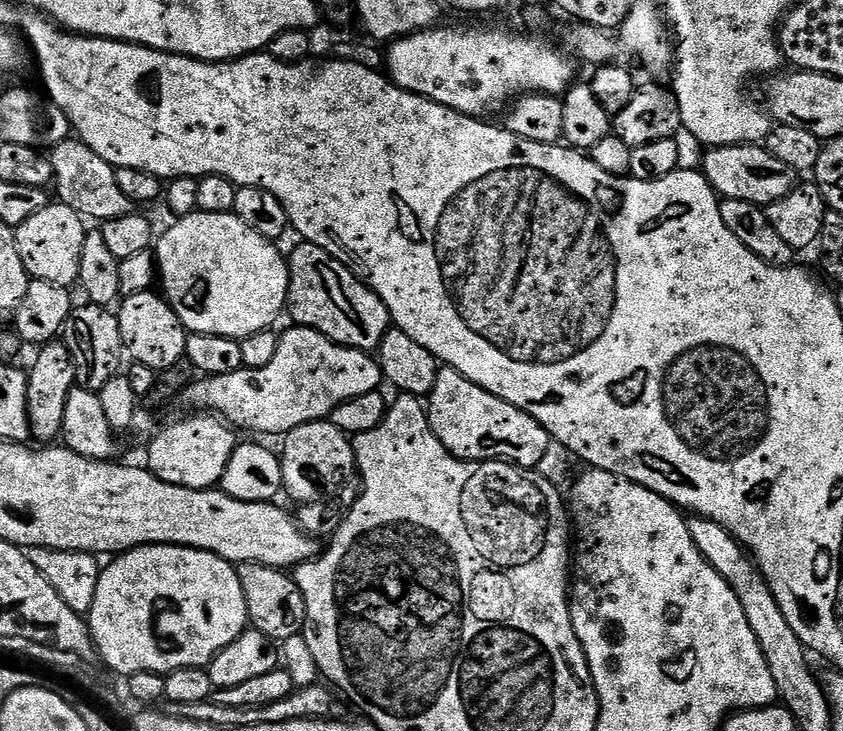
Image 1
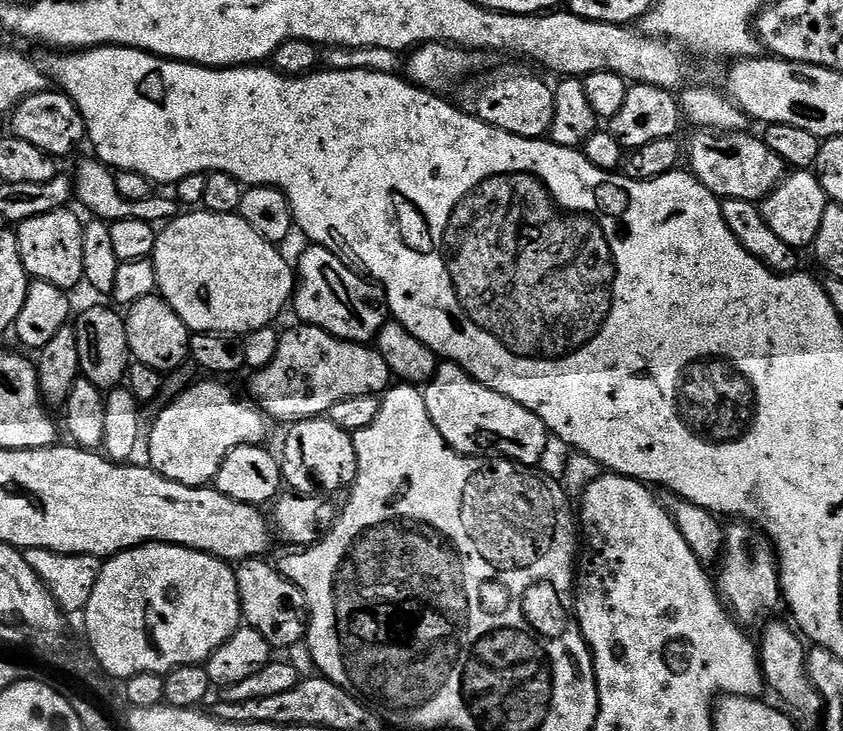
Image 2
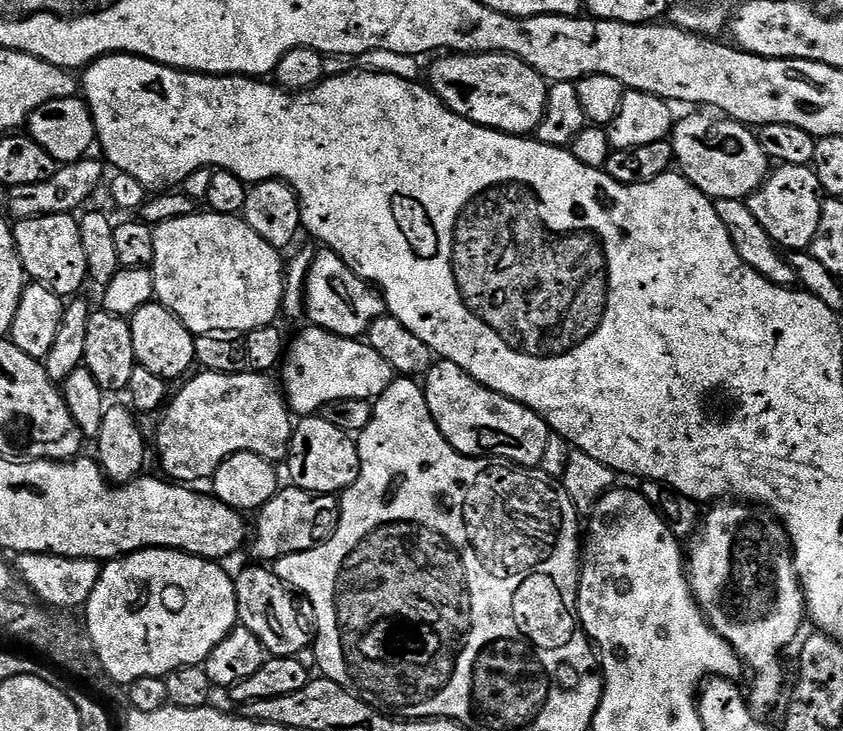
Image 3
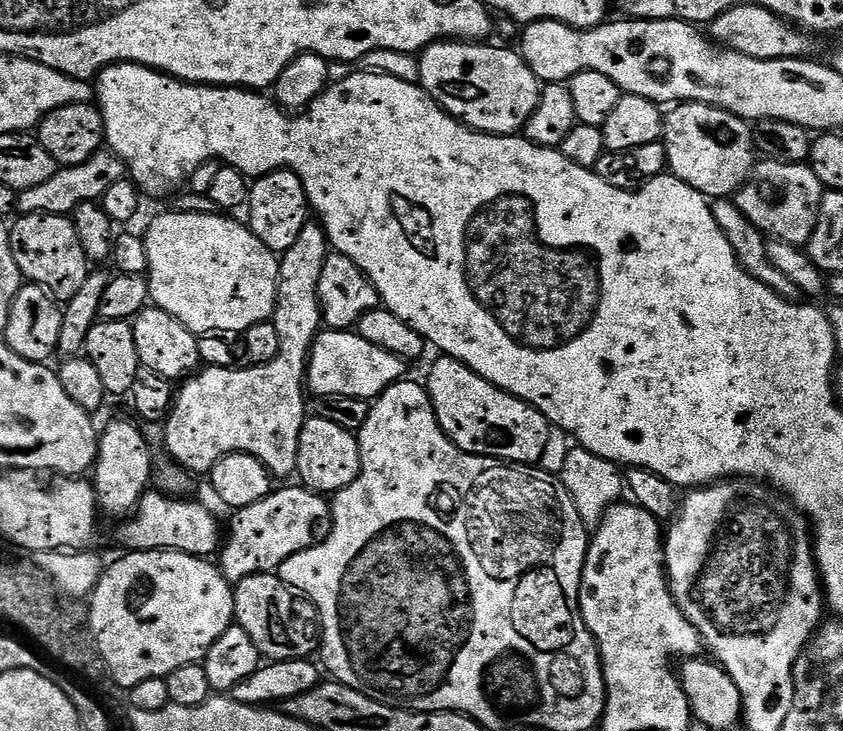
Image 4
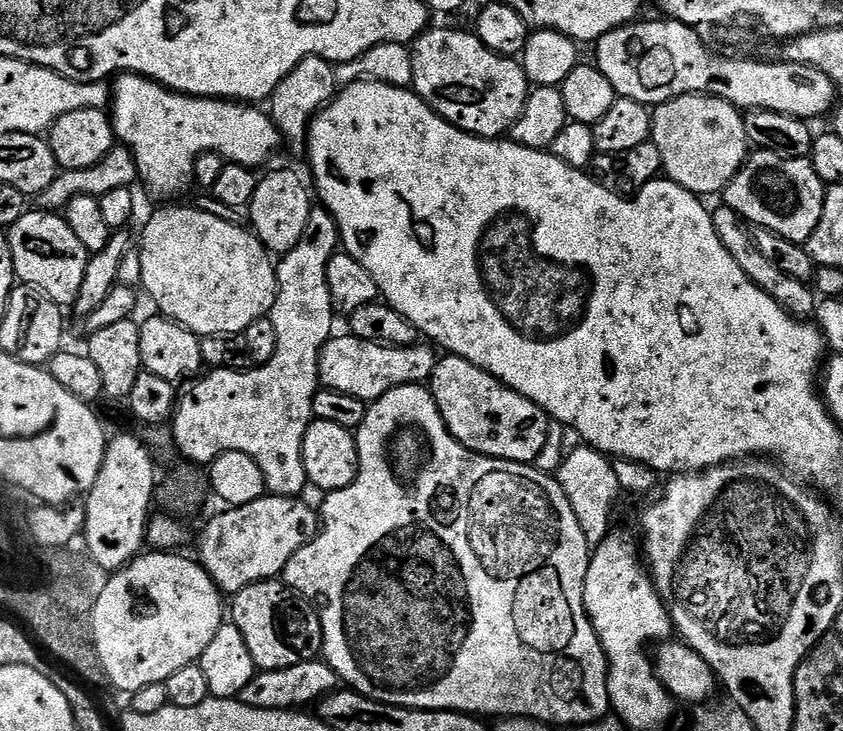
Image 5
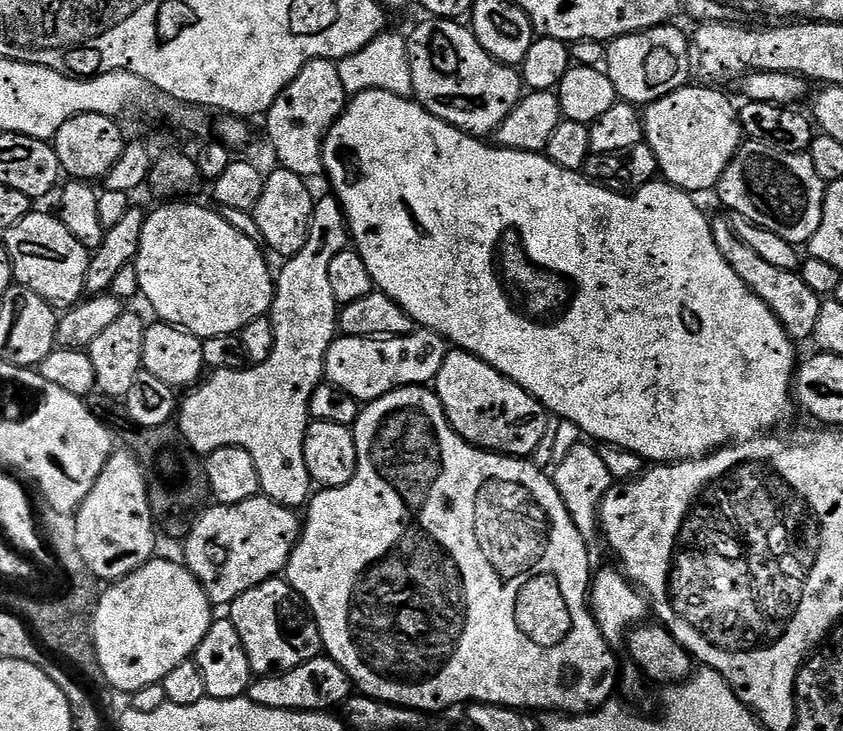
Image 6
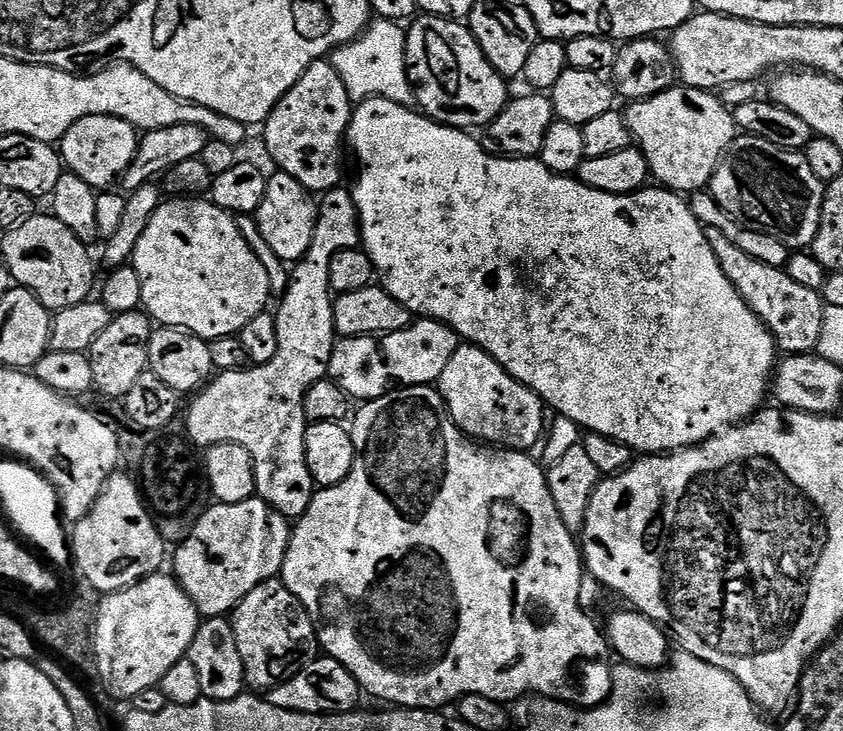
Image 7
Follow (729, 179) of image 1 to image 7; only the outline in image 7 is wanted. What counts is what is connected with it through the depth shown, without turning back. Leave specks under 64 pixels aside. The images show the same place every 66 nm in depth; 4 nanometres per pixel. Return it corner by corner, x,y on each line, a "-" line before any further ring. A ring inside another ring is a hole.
673,86
664,92
654,94
650,98
627,105
626,115
635,147
639,148
646,158
649,173
655,179
657,176
660,179
657,181
663,187
673,192
691,194
707,189
711,185
714,170
738,135
733,109
727,108
716,96
719,95
703,92
697,88

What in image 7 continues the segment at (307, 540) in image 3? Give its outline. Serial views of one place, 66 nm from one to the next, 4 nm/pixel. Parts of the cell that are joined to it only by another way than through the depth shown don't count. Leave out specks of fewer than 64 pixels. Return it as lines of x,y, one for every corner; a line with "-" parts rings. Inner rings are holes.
253,498
246,502
216,502
213,505
213,508
212,505
205,507
204,513
196,519
196,524
175,549
175,578
183,586
185,594
194,602
197,612
204,618
227,617
240,600
246,598
250,590
254,590
254,586
279,577
290,535
289,517
274,510
265,500

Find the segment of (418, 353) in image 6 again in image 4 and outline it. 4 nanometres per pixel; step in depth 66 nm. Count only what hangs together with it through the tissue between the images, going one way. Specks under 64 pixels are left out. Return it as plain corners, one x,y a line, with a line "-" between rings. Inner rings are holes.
324,330
312,343
308,354
306,388
313,397
345,396
375,401
391,384
405,379
405,361
394,354
366,342
356,330

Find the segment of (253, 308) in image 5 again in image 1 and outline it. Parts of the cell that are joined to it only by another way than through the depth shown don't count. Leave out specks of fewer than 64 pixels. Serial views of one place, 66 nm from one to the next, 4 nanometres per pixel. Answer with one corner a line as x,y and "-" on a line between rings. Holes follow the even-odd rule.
199,210
179,217
164,233
159,233
154,244
158,265
158,280
178,318
189,333
222,334
226,338
241,341
245,336
269,331
272,323
285,311
288,303
288,262
275,243
255,230
250,230
242,218
231,211
226,214
210,214

